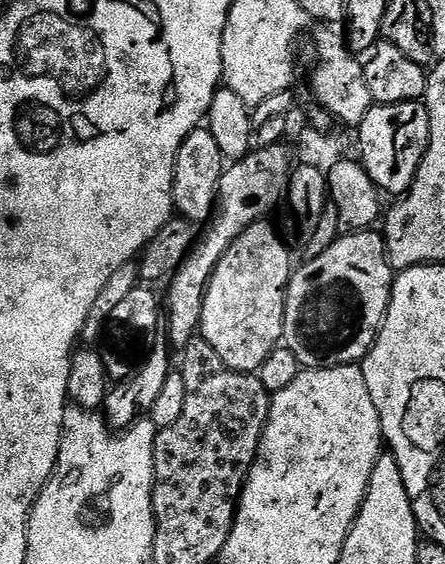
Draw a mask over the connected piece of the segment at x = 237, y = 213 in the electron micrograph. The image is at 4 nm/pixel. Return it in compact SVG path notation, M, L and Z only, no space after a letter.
M287 145L260 146L253 148L244 158L237 158L231 164L225 165L224 175L220 181L220 191L216 197L215 211L207 223L204 235L195 239L191 252L186 260L177 268L170 279L166 294L166 326L168 322L167 341L177 348L183 348L197 337L202 320L202 306L214 268L226 256L234 240L255 222L263 222L268 213L285 201L288 180L294 167L294 158L288 155Z

